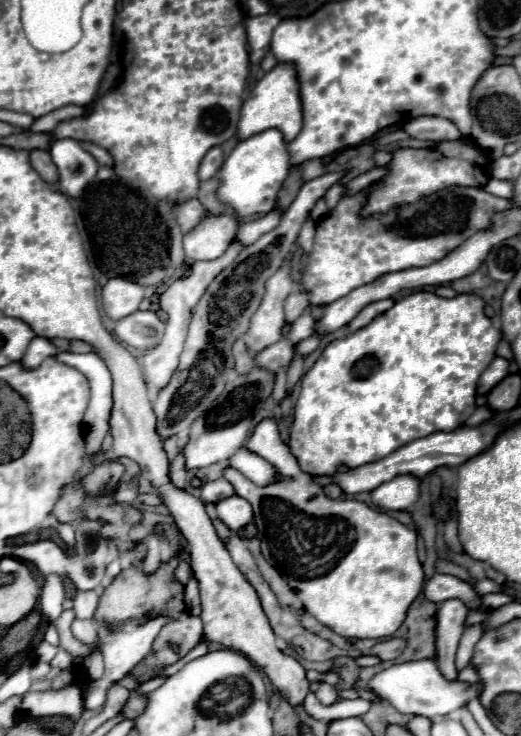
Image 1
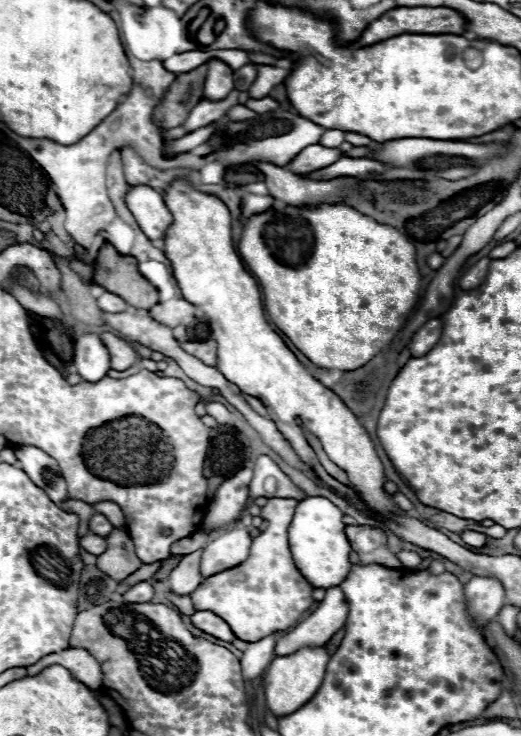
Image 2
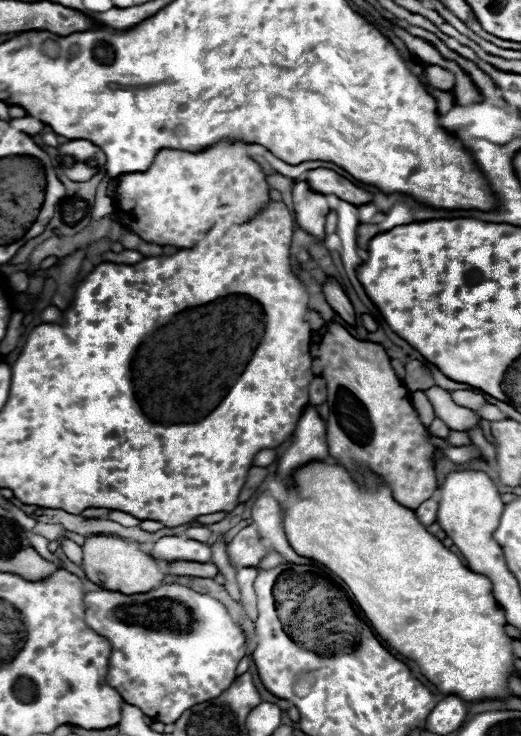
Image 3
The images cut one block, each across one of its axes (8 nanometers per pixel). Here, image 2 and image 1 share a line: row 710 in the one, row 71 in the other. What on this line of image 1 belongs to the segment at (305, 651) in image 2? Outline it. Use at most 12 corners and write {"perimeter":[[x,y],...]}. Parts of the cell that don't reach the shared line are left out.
{"perimeter":[[278,64],[242,104],[238,140],[302,130],[296,72]]}

